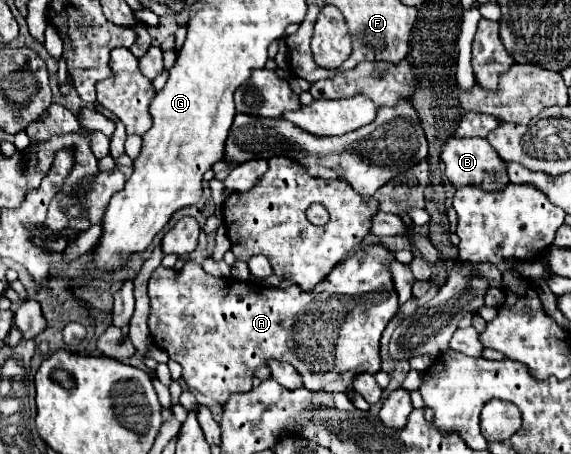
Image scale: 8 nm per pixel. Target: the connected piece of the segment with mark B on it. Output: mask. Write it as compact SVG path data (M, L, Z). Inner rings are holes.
M450 137L442 149L440 159L446 165L446 177L454 187L478 185L482 189L502 189L502 185L508 181L504 161L498 157L498 153L494 153L486 139Z

